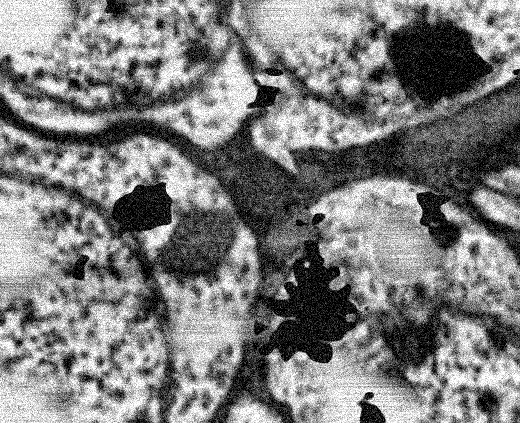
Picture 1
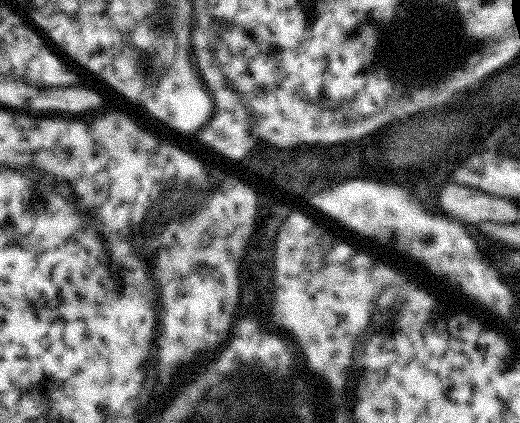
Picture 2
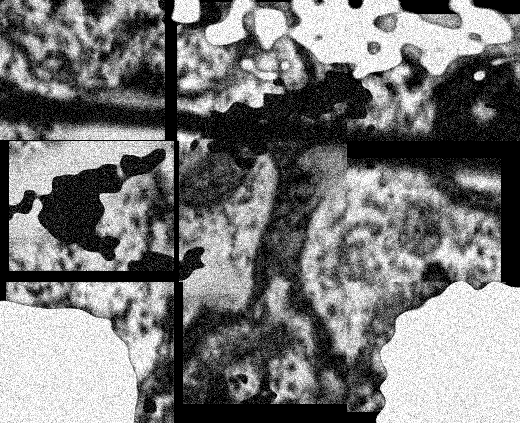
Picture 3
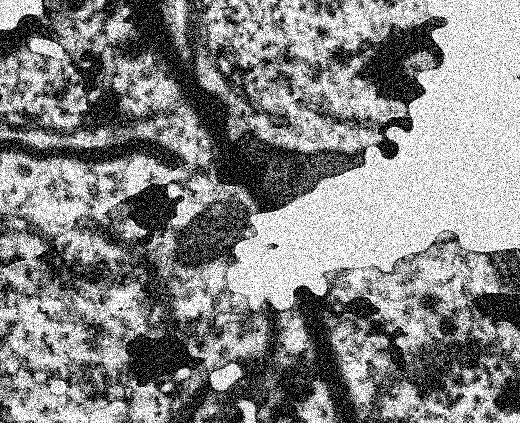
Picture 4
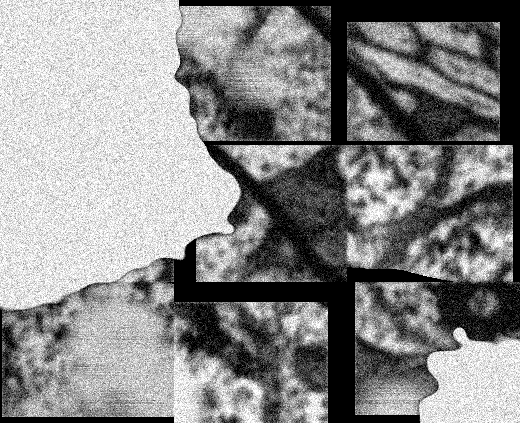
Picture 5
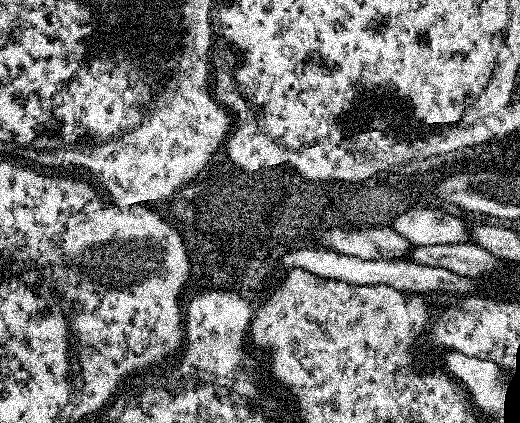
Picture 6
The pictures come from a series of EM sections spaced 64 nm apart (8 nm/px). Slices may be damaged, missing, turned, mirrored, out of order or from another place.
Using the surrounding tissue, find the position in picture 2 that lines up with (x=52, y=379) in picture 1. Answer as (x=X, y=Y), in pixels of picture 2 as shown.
(x=27, y=366)

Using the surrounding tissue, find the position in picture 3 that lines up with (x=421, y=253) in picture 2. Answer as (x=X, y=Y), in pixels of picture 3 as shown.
(x=456, y=227)

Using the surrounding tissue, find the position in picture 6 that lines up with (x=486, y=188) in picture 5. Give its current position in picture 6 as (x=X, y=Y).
(x=132, y=382)

